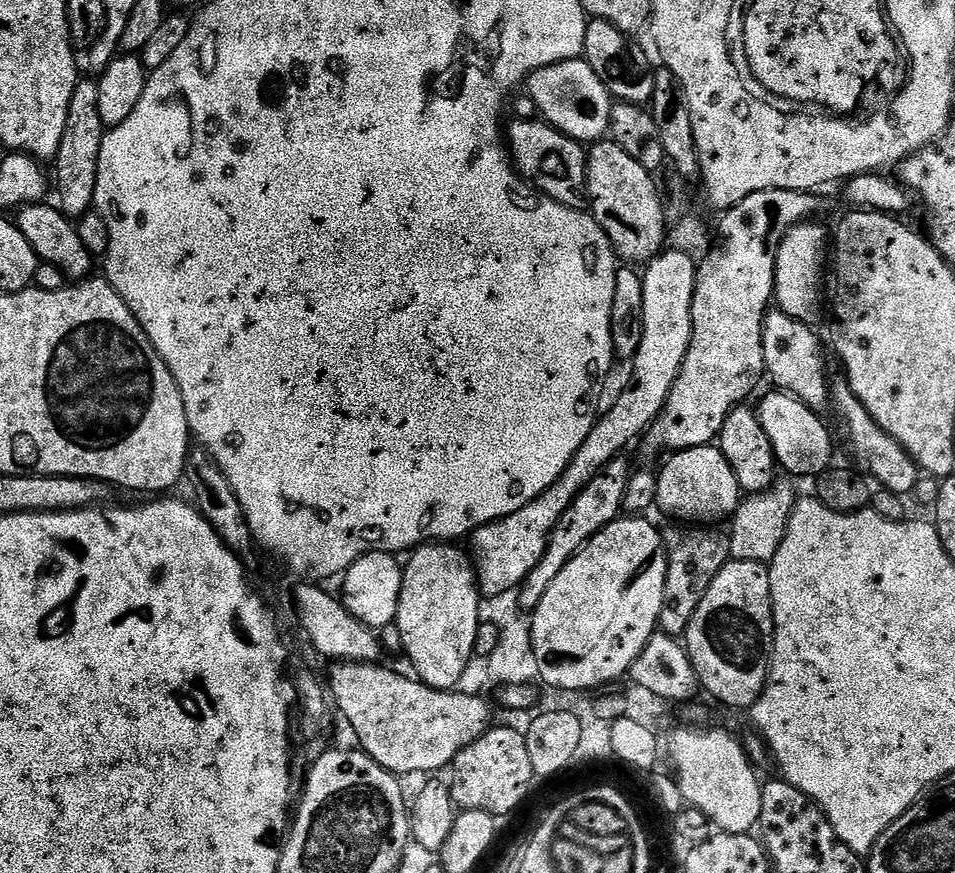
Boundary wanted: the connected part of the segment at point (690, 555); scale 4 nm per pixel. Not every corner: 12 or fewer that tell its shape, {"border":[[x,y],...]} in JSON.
{"border":[[704,526],[664,528],[659,631],[683,637],[730,559]]}

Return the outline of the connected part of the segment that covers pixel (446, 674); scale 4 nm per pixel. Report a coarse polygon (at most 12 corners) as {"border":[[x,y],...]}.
{"border":[[448,542],[402,564],[394,621],[415,679],[455,689],[476,656],[476,569]]}

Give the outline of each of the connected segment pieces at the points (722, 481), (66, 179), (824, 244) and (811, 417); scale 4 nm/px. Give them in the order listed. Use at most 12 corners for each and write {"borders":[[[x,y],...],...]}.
{"borders":[[[719,447],[673,453],[657,509],[680,522],[734,516],[740,484]],[[98,83],[70,94],[54,196],[69,218],[93,207],[106,131]],[[795,224],[776,259],[774,304],[812,322],[825,287],[830,232]],[[791,393],[756,408],[777,465],[815,478],[833,463],[821,419]]]}

